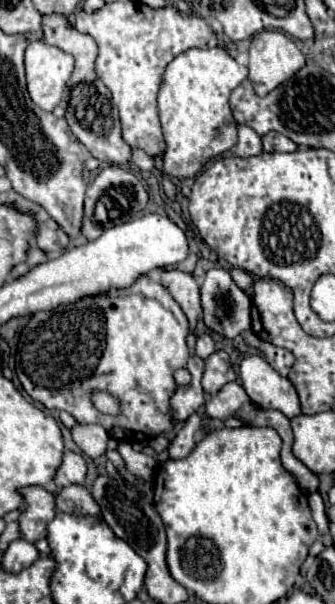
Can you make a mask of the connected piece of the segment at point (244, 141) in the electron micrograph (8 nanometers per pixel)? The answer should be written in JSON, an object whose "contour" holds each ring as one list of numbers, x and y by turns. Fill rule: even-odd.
{"contour":[[238,125,238,143,234,147,238,157,254,157,262,153,262,137,248,125]]}

